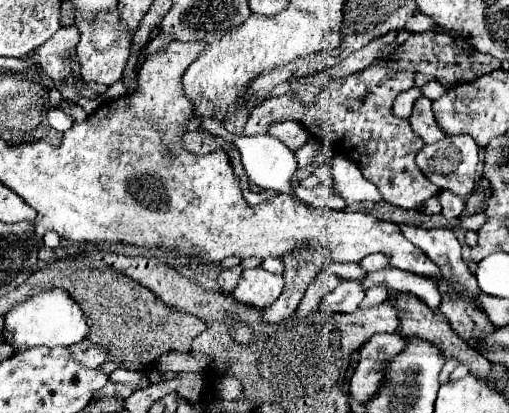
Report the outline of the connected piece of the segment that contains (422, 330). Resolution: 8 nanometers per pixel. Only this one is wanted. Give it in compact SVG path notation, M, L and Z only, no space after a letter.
M395 293L395 295L391 295L393 299L395 299L395 305L397 305L397 309L399 309L399 317L401 317L401 335L403 337L409 337L409 335L417 335L417 337L425 337L427 341L433 341L443 353L445 353L445 357L449 359L449 357L457 357L461 363L467 363L469 365L469 369L471 369L471 373L477 373L481 379L485 379L487 377L487 373L489 373L489 361L479 353L479 351L475 351L473 347L469 347L469 343L467 341L463 341L461 337L457 337L455 335L455 331L451 329L451 325L449 325L449 321L445 319L445 315L437 315L433 309L429 309L423 301L419 301L417 297L413 297L413 295L405 295L405 293Z

